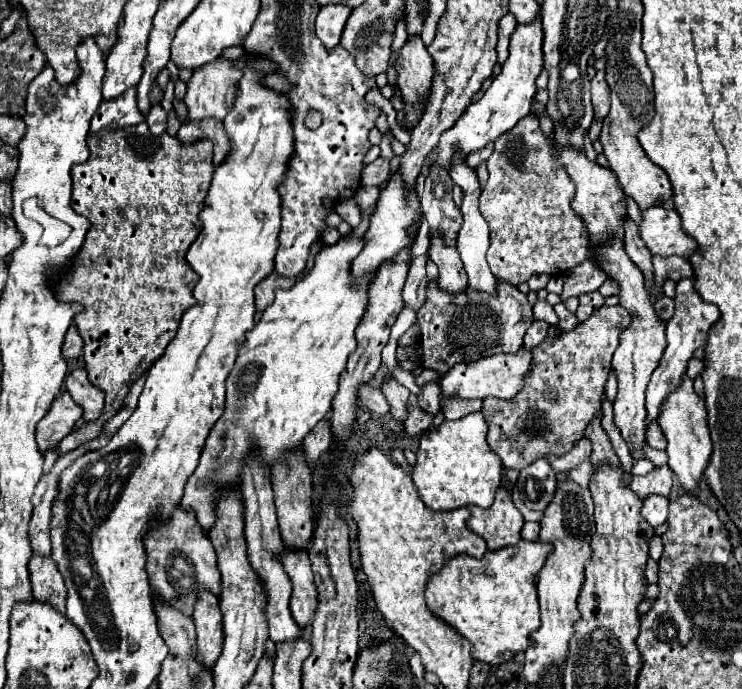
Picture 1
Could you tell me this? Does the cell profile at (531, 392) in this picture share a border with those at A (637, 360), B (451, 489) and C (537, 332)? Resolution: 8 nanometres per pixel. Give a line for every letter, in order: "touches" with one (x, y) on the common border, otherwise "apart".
A: touches (621, 333)
B: touches (488, 443)
C: touches (538, 344)

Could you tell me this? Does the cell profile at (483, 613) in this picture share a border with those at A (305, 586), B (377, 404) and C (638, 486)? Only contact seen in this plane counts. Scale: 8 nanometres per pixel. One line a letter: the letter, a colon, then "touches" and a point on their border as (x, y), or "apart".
A: apart
B: apart
C: apart

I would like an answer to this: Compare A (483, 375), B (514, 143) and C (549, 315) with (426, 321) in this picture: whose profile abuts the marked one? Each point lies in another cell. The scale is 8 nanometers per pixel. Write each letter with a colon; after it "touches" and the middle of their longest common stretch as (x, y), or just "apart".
A: touches (480, 358)
B: touches (508, 283)
C: touches (532, 312)

